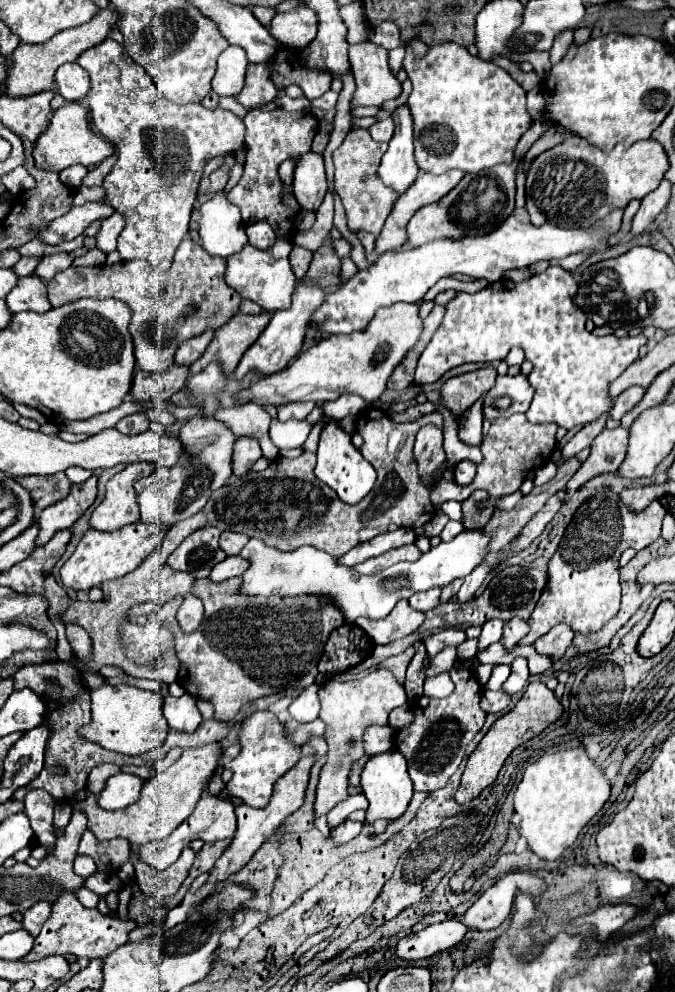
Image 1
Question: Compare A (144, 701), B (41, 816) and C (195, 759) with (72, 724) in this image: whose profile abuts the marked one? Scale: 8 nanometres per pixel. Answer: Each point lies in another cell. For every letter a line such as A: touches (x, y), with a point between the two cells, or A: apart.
A: touches (95, 742)
B: touches (41, 789)
C: touches (75, 793)

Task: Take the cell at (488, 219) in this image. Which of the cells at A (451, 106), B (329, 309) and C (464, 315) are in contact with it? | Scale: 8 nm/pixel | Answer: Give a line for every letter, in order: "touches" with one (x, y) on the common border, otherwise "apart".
A: touches (503, 163)
B: touches (460, 237)
C: apart

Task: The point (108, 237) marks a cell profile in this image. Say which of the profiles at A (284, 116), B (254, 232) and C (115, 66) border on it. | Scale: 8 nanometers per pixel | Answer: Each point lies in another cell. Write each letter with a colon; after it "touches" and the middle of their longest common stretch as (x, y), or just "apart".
A: apart
B: apart
C: touches (121, 230)

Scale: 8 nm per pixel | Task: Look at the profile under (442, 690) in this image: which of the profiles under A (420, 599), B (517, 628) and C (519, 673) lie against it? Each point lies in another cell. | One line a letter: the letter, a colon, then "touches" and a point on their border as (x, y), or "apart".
A: apart
B: apart
C: apart

